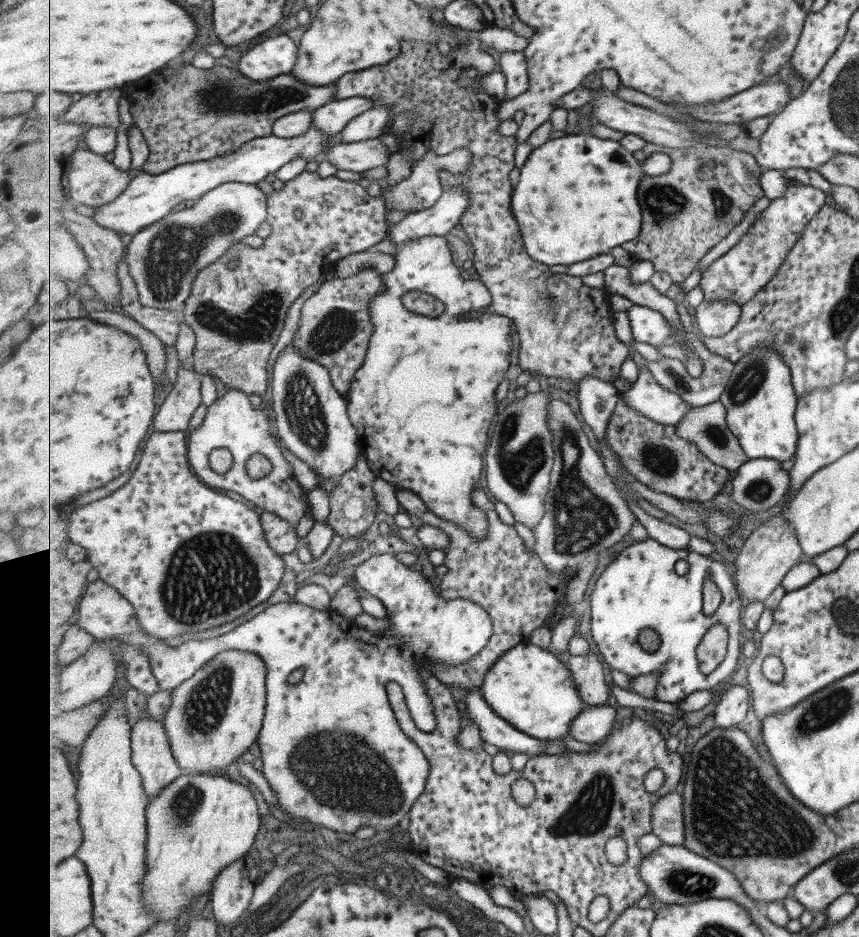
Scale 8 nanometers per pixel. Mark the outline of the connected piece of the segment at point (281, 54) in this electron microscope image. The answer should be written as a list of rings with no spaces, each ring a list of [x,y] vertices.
[[[284,34],[271,37],[248,50],[237,64],[240,71],[259,82],[294,72],[299,46]]]

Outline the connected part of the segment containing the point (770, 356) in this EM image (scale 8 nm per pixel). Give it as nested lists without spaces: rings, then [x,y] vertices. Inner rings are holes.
[[[757,347],[741,360],[735,368],[720,401],[726,406],[730,429],[738,436],[739,443],[751,459],[772,458],[787,462],[798,452],[799,432],[796,422],[799,396],[794,387],[791,367],[777,349]]]

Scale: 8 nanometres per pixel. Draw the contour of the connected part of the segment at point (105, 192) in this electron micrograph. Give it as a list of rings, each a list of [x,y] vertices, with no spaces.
[[[82,146],[68,152],[69,170],[66,173],[67,194],[78,205],[99,207],[115,201],[130,186],[128,171],[122,172],[106,155],[97,154]]]

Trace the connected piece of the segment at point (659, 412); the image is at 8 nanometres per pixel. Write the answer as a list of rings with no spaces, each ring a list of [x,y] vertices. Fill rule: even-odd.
[[[641,365],[639,378],[623,393],[622,398],[631,408],[659,424],[676,425],[697,406],[691,406],[673,390],[661,386],[648,366]]]

